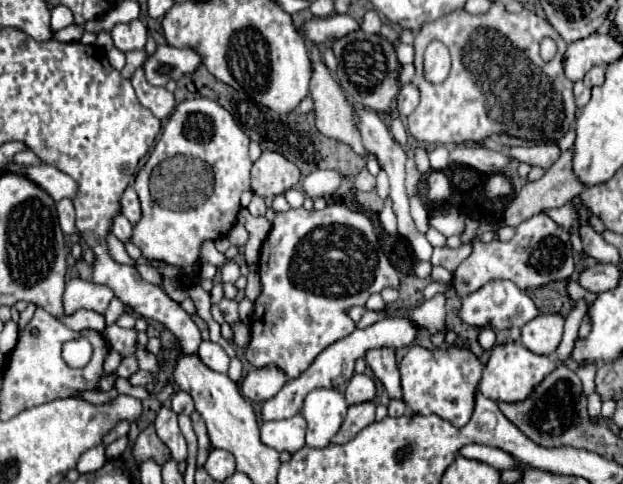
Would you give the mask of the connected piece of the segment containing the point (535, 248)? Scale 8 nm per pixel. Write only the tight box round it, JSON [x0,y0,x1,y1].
[454,213,574,297]

